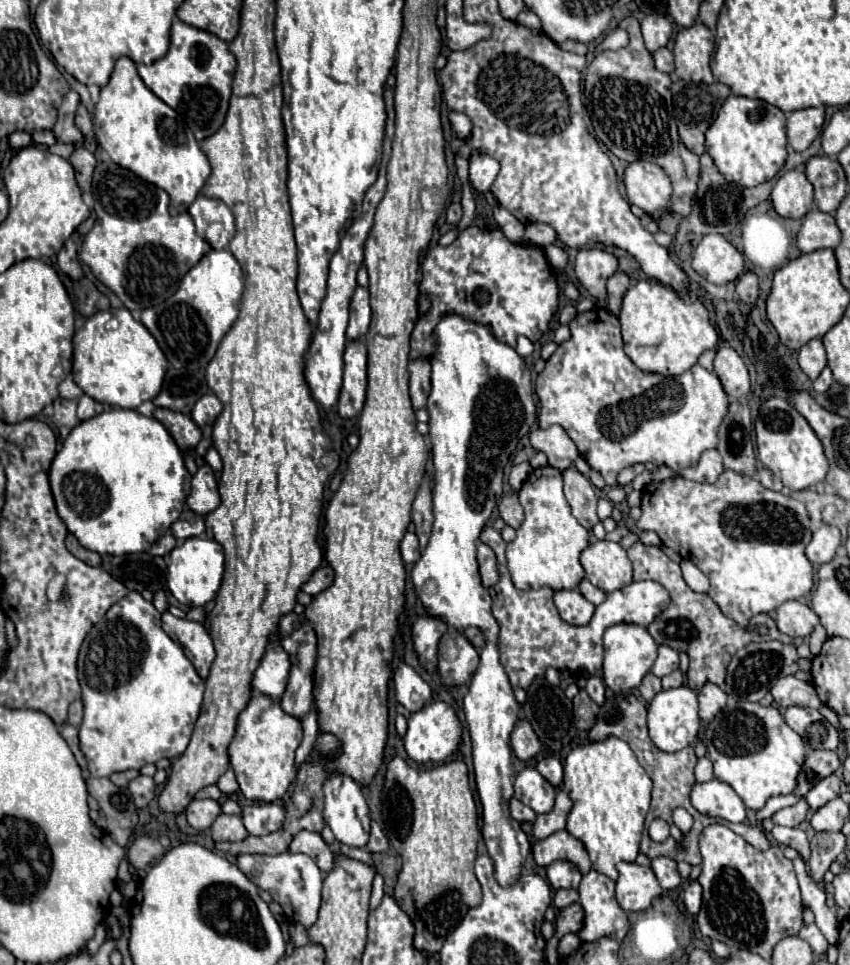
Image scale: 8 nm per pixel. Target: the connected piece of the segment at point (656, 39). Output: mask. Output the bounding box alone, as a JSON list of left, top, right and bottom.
[642,13,672,53]

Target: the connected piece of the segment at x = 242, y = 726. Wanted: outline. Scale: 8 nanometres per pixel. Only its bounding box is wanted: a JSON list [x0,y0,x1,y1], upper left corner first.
[228,693,302,801]

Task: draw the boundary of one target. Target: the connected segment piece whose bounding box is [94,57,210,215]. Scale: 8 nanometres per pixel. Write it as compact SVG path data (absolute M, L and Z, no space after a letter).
M120 57L116 61L110 81L106 87L102 87L100 99L95 105L94 126L98 145L108 153L116 165L130 169L140 179L154 183L156 187L162 187L170 195L170 213L172 215L188 211L190 203L198 197L202 185L206 183L206 179L210 175L210 163L208 163L206 155L202 153L198 141L194 139L190 127L184 123L184 119L144 85L132 59Z

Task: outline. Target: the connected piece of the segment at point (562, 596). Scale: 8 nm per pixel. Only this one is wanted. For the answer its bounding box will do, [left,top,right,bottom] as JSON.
[554,589,594,625]

